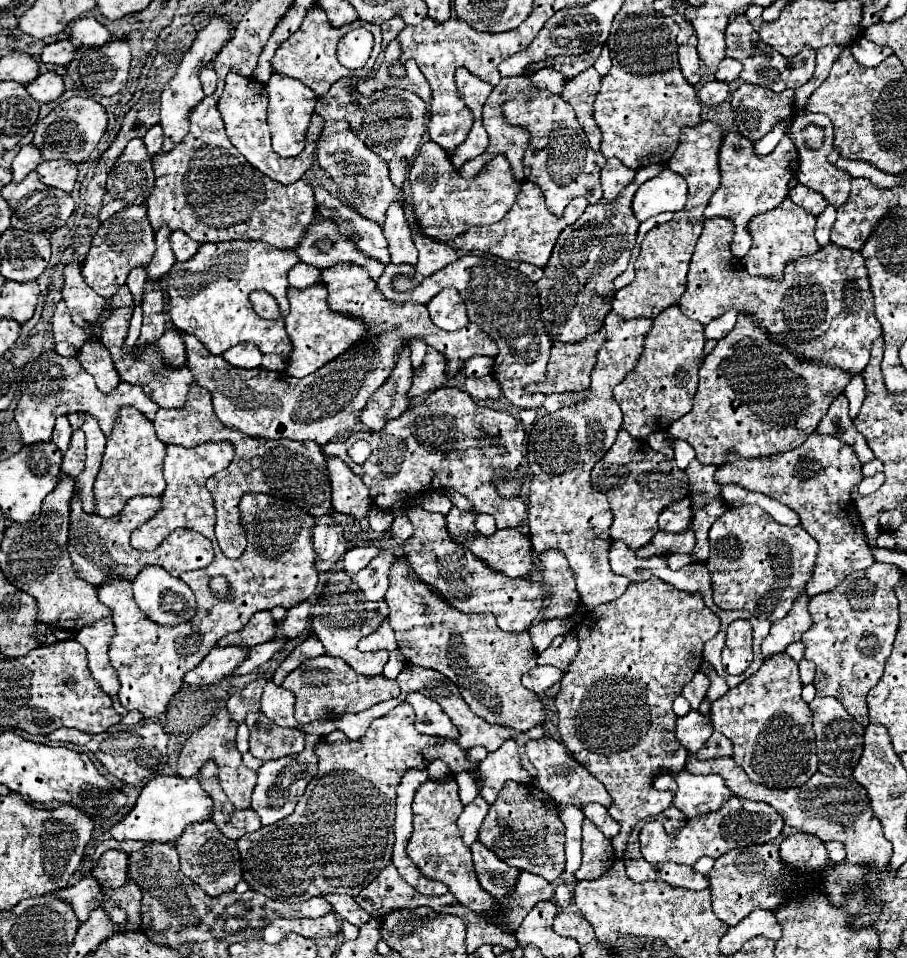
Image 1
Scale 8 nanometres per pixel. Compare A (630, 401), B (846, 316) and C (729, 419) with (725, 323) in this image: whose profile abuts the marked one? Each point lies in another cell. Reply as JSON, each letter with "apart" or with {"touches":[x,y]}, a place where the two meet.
{"A":{"touches":[704,333]},"B":{"touches":[722,314]},"C":{"touches":[732,329]}}

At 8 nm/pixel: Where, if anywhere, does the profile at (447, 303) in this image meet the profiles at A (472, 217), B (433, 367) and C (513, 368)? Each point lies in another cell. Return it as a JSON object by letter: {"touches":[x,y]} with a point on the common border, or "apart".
{"A":"apart","B":"apart","C":{"touches":[459,295]}}

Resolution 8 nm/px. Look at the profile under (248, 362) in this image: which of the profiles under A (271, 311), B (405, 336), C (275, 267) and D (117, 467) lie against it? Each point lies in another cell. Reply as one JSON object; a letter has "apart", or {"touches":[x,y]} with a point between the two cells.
{"A":"apart","B":{"touches":[238,366]},"C":{"touches":[243,342]},"D":"apart"}

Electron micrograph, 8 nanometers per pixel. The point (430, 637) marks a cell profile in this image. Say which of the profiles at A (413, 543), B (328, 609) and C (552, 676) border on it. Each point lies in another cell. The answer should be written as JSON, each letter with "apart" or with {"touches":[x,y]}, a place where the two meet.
{"A":{"touches":[469,613]},"B":{"touches":[387,607]},"C":{"touches":[525,686]}}

